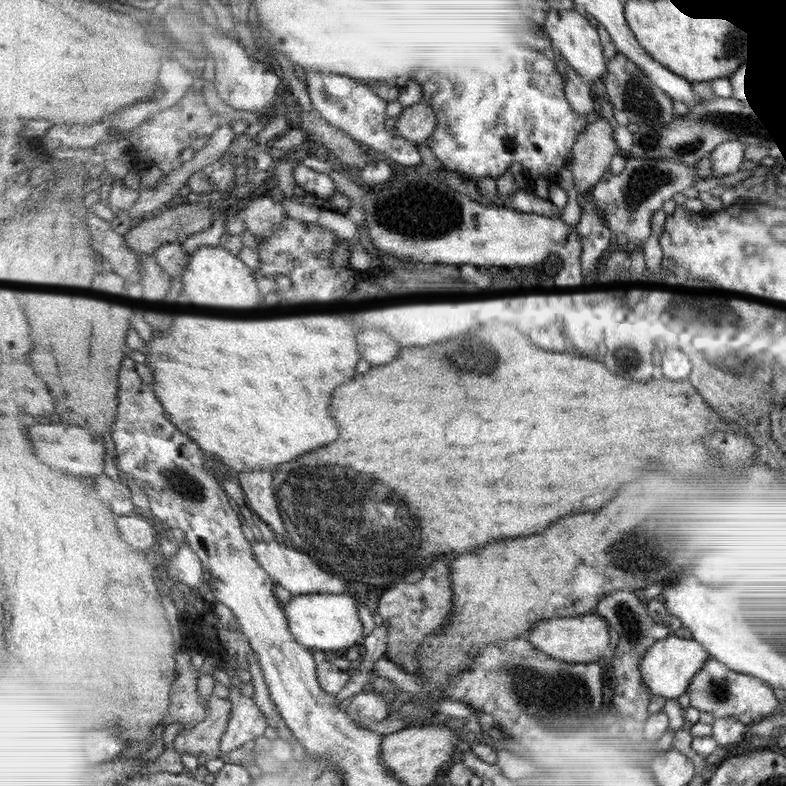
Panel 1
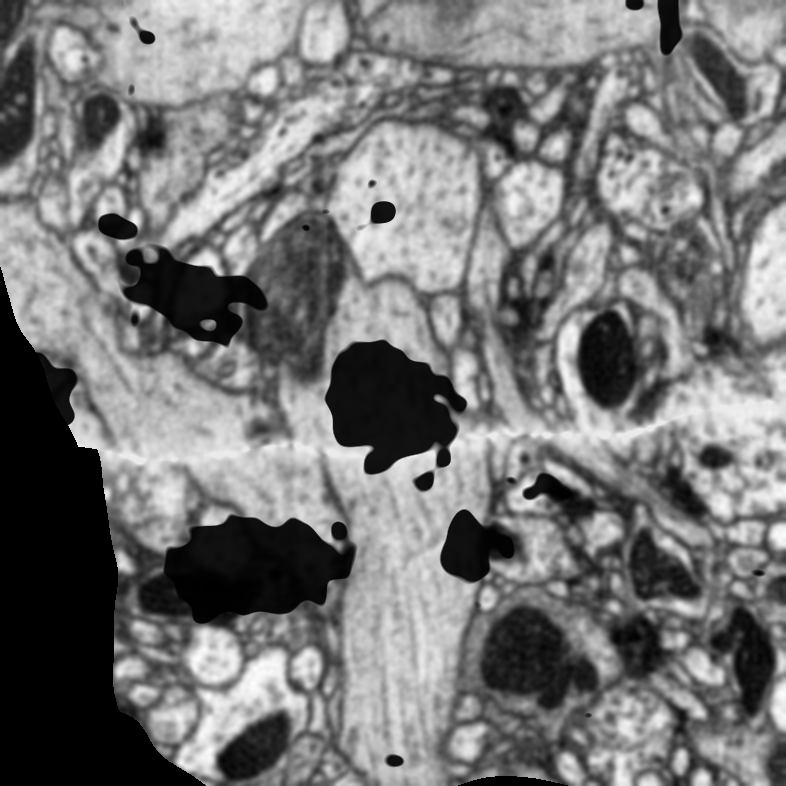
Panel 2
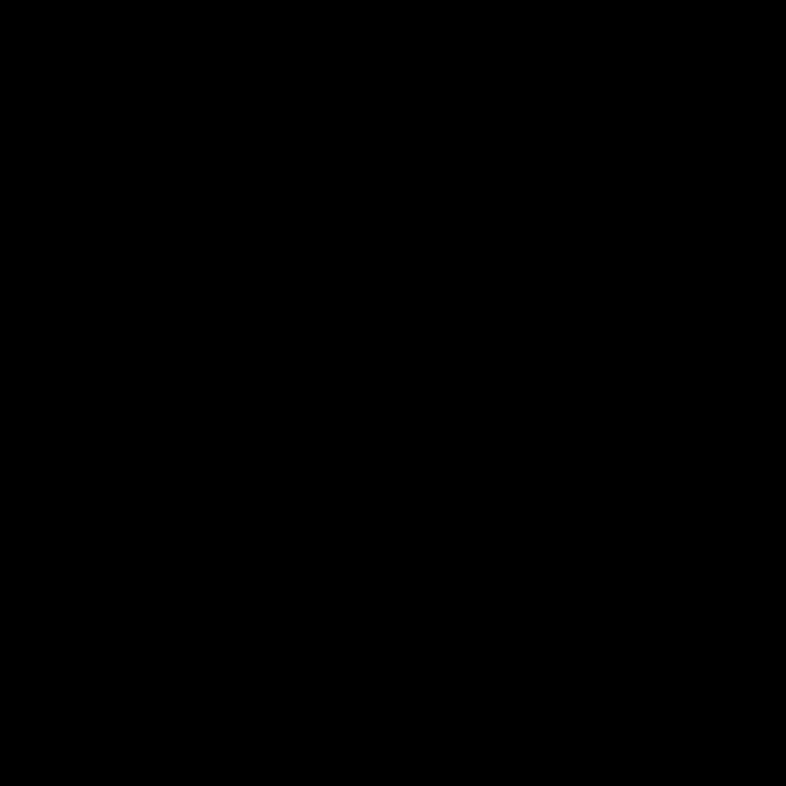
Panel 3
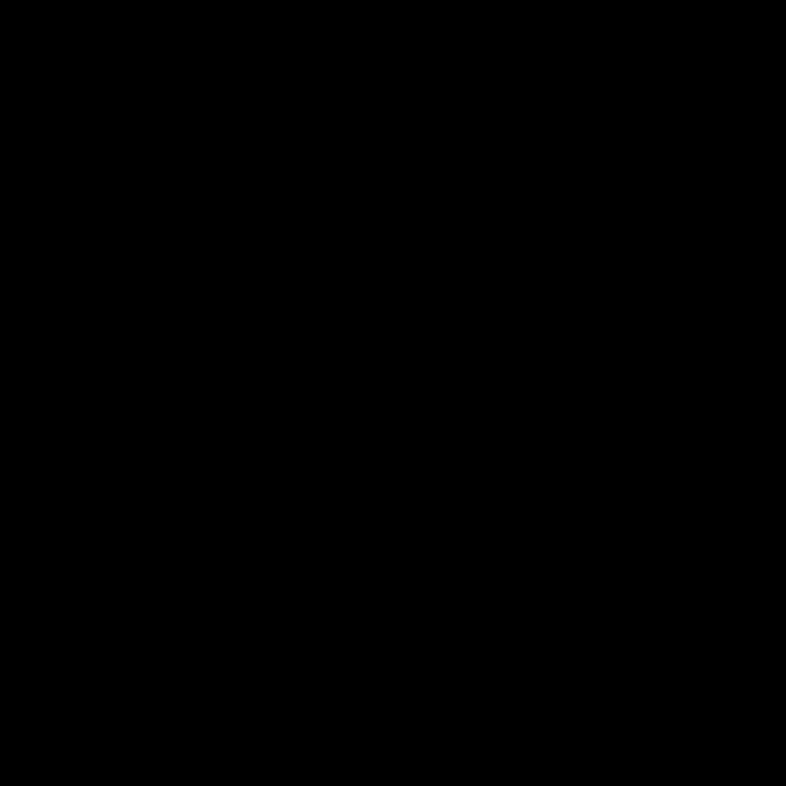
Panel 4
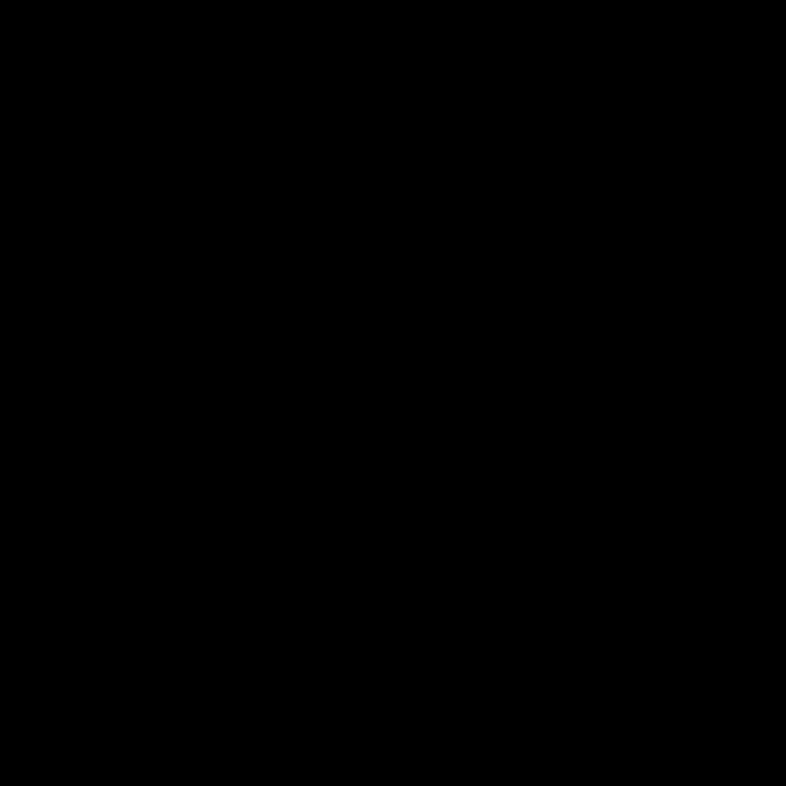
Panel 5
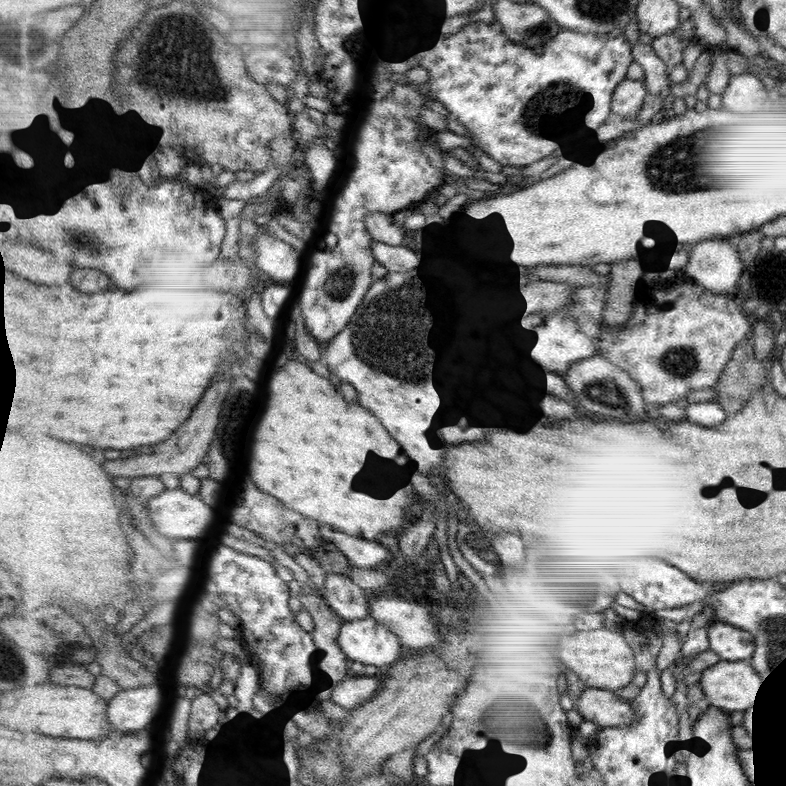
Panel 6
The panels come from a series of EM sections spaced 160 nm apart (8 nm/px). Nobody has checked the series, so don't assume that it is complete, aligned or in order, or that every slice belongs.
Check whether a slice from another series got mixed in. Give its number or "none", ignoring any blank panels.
none

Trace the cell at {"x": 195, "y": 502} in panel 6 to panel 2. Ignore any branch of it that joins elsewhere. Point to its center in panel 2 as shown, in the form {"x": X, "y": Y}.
{"x": 326, "y": 30}

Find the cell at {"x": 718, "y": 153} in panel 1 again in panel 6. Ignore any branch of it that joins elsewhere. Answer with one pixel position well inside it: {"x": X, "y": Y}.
{"x": 718, "y": 264}

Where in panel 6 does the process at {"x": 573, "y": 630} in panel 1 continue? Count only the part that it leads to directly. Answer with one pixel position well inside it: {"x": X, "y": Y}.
{"x": 604, "y": 659}

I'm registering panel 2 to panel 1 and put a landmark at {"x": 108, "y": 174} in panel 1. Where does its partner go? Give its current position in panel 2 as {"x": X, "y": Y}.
{"x": 644, "y": 43}

